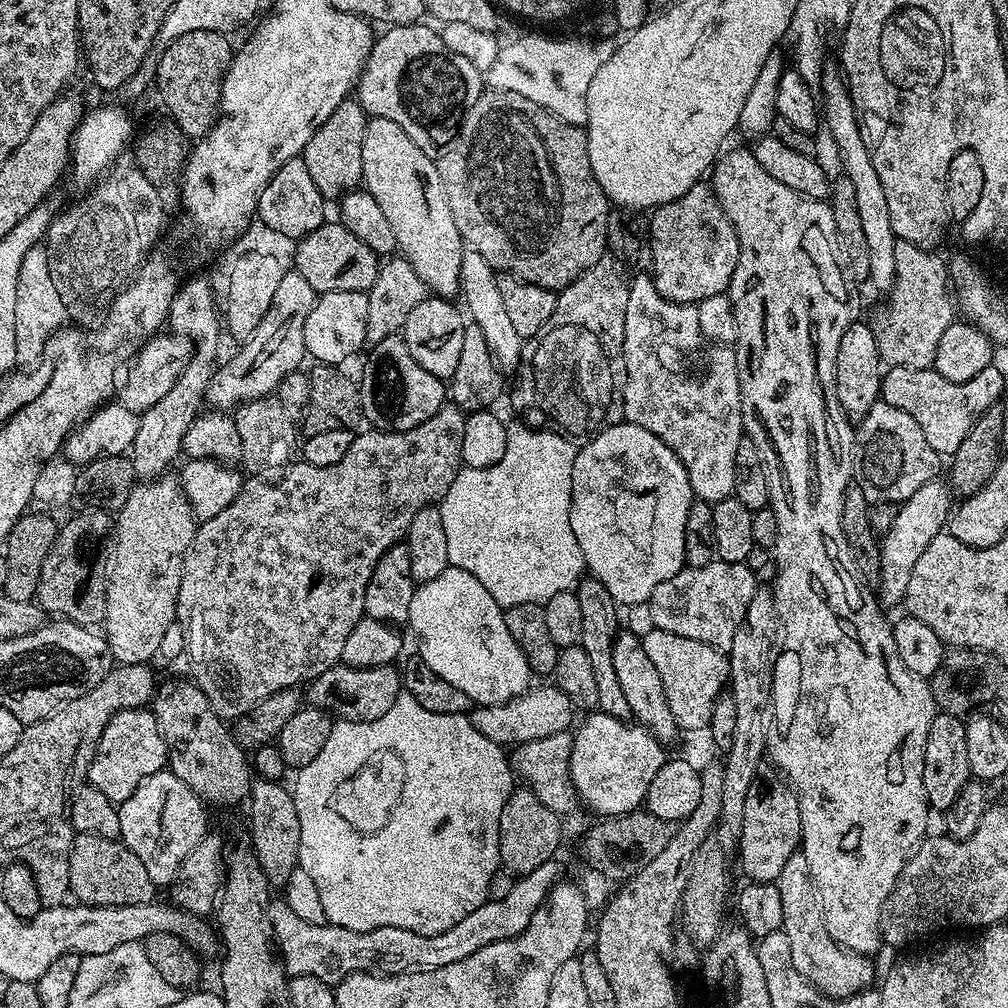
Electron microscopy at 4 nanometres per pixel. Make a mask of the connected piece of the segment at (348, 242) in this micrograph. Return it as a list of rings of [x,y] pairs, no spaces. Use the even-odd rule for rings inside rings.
[[[325,222],[314,230],[299,237],[295,271],[310,282],[316,293],[333,292],[334,290],[354,290],[367,292],[374,286],[374,280],[380,273],[381,261],[374,250],[366,246],[346,226],[339,222]]]

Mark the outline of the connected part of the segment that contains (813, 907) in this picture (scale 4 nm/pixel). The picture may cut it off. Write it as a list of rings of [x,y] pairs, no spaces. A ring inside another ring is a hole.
[[[797,850],[793,854],[790,862],[782,866],[782,874],[774,882],[778,886],[778,894],[782,894],[782,931],[786,938],[790,938],[790,958],[794,962],[794,970],[798,970],[804,980],[813,984],[817,992],[823,992],[826,996],[852,996],[855,992],[871,989],[872,979],[876,976],[873,957],[841,948],[830,934],[824,907],[816,894],[816,884],[810,876],[810,866],[803,851]]]

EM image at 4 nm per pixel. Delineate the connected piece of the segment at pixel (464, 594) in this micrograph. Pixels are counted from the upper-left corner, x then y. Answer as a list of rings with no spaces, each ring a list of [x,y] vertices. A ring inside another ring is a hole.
[[[450,566],[438,578],[419,585],[410,602],[408,624],[420,639],[418,652],[426,666],[472,697],[473,705],[505,704],[529,687],[528,660],[506,626],[504,609],[465,568]]]

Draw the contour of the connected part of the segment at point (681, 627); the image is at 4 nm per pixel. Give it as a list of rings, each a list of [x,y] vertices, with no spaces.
[[[713,562],[701,568],[680,569],[674,578],[658,582],[651,598],[646,602],[651,627],[694,638],[721,650],[728,650],[734,636],[746,618],[747,608],[758,587],[757,573],[751,572],[747,563],[726,564]]]

